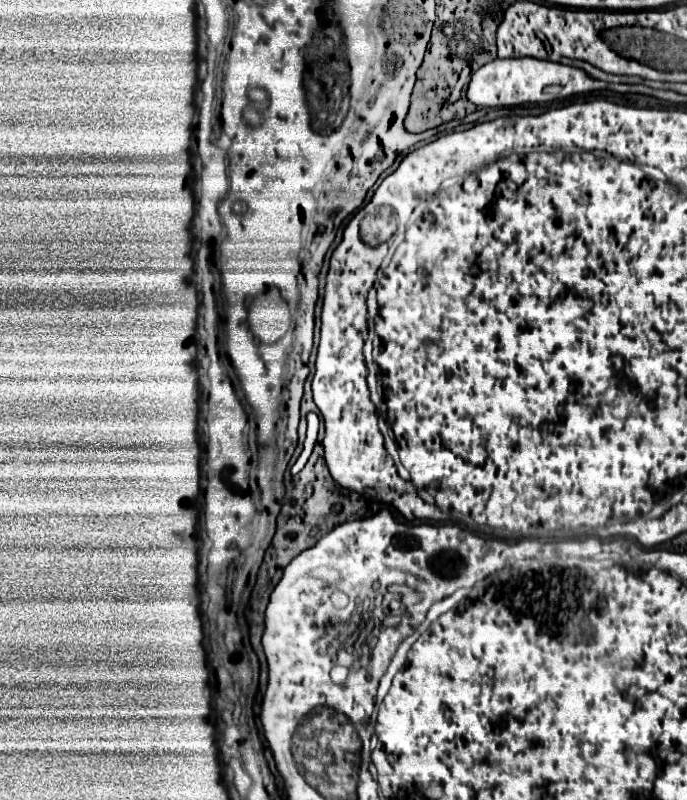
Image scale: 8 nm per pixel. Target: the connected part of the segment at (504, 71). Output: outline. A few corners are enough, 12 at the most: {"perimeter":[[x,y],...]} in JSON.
{"perimeter":[[496,58],[472,74],[482,108],[552,102],[596,90],[578,68]]}

